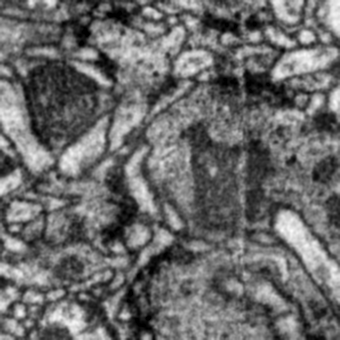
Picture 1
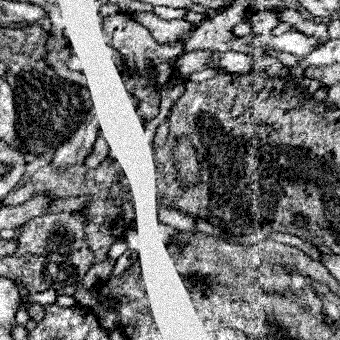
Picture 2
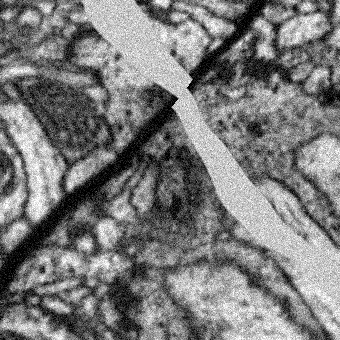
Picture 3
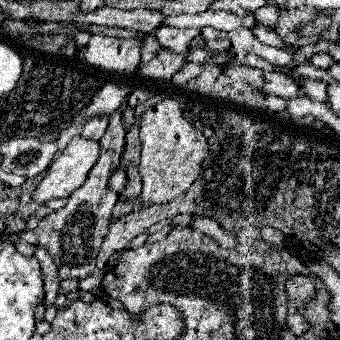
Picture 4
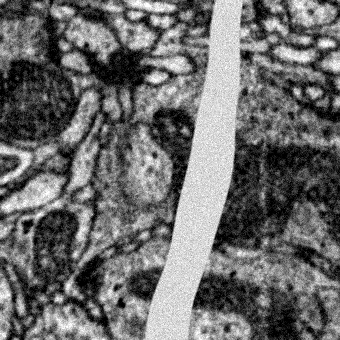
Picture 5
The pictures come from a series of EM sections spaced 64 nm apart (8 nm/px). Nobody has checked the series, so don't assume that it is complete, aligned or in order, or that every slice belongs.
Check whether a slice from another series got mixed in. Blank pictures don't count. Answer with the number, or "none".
none

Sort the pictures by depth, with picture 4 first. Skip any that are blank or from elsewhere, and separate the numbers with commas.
4, 5, 2, 1, 3

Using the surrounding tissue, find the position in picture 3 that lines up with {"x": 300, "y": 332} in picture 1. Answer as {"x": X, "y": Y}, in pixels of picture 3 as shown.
{"x": 277, "y": 339}

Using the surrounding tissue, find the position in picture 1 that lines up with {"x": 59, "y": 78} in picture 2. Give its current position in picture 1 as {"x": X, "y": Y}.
{"x": 72, "y": 73}

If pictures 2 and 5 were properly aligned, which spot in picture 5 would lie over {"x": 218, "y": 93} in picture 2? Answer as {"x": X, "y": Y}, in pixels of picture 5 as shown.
{"x": 186, "y": 94}

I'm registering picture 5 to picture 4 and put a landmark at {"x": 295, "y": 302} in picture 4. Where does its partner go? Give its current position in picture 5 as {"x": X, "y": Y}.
{"x": 319, "y": 314}

